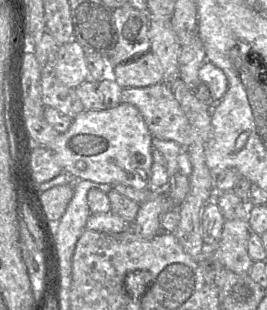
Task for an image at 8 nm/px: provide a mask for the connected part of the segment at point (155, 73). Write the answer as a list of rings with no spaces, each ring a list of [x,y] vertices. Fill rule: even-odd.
[[[150,51],[114,68],[115,81],[122,88],[141,88],[164,81],[164,70]]]

